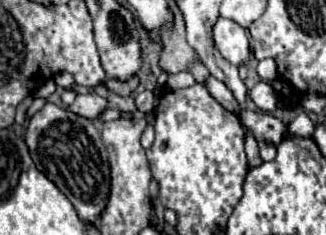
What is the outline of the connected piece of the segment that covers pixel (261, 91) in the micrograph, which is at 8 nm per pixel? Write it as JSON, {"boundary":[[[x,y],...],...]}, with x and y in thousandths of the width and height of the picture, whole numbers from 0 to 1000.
{"boundary":[[[791,349],[767,391],[767,417],[773,434],[791,451],[791,468],[804,477],[840,477],[859,443],[859,417],[853,417],[853,391],[834,374],[834,357],[822,349]]]}

